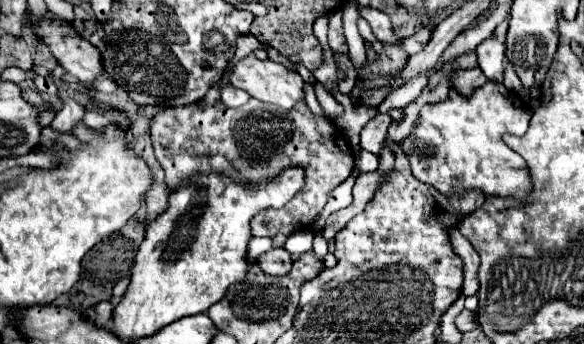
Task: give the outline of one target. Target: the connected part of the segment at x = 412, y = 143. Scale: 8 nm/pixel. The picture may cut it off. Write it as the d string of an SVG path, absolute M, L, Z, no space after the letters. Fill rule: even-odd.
M486 82L470 98L450 90L448 100L422 108L414 132L400 144L412 162L412 174L446 196L476 188L484 196L526 200L532 194L530 170L524 158L502 140L504 134L520 136L528 130L532 114L524 106L518 94L498 82Z

